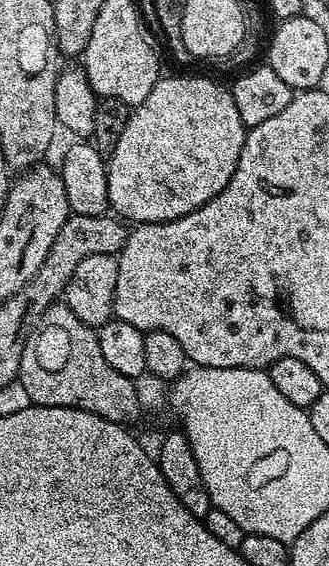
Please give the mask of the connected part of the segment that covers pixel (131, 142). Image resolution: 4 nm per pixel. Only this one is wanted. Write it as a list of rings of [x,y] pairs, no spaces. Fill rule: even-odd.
[[[170,75],[167,79],[166,76],[159,78],[152,93],[148,93],[148,97],[144,97],[144,101],[131,110],[128,125],[124,125],[124,133],[120,133],[120,141],[116,141],[116,149],[108,156],[106,172],[108,173],[108,197],[111,208],[123,220],[134,219],[135,224],[172,221],[200,209],[200,205],[212,201],[212,197],[216,197],[216,193],[224,190],[232,173],[236,173],[236,161],[240,161],[240,149],[244,149],[247,130],[248,128],[240,121],[240,112],[236,110],[233,94],[227,88],[225,91],[220,84],[213,83],[210,79],[197,79],[194,75]]]

